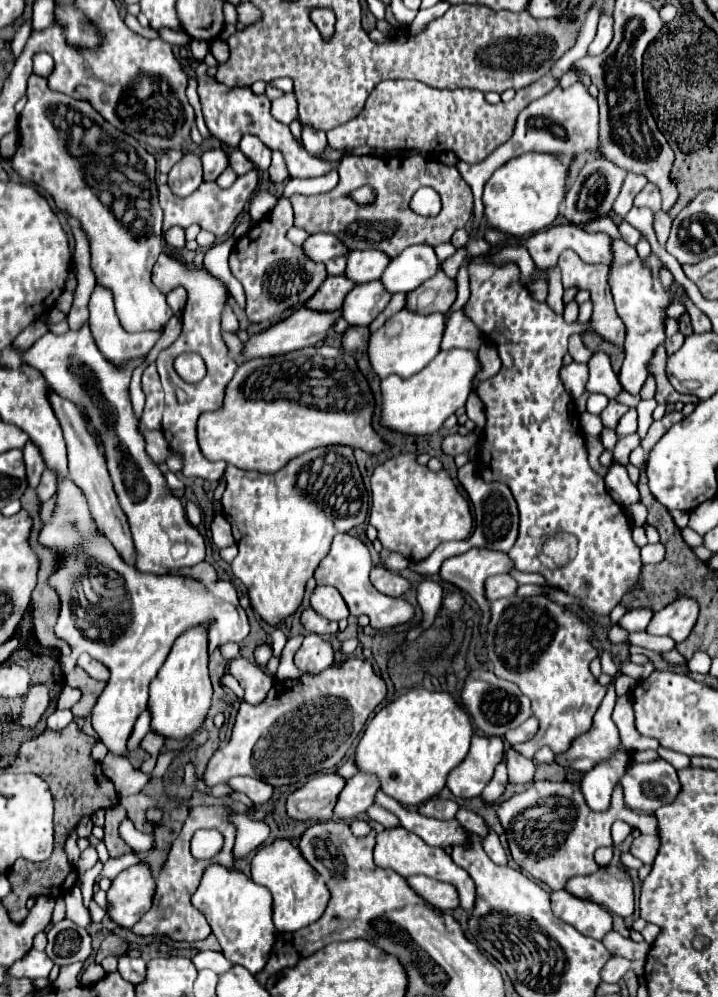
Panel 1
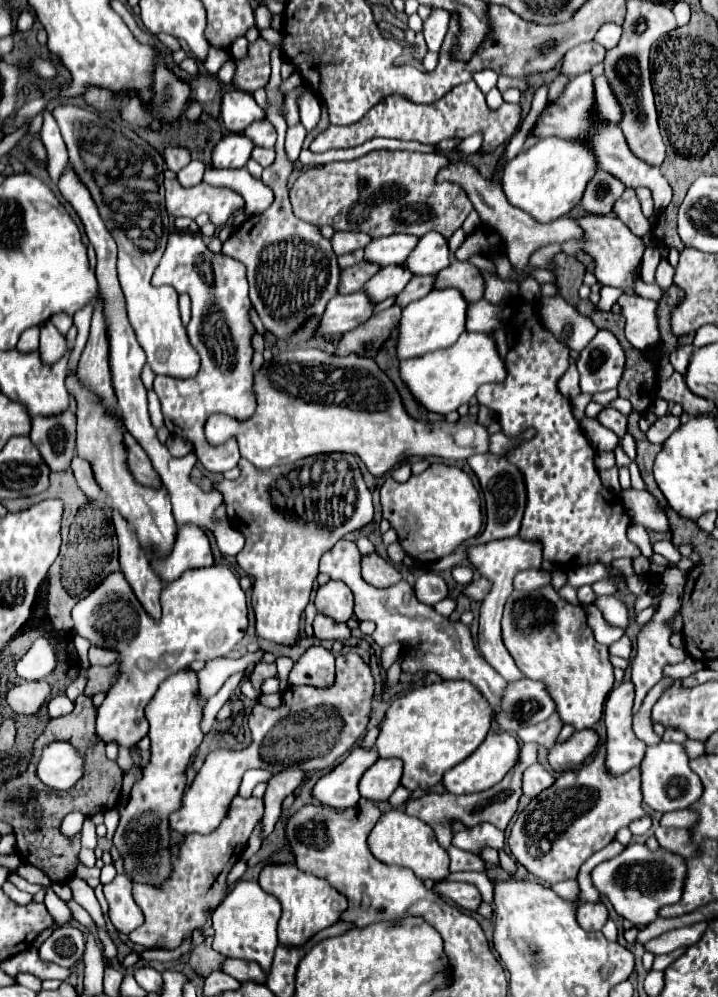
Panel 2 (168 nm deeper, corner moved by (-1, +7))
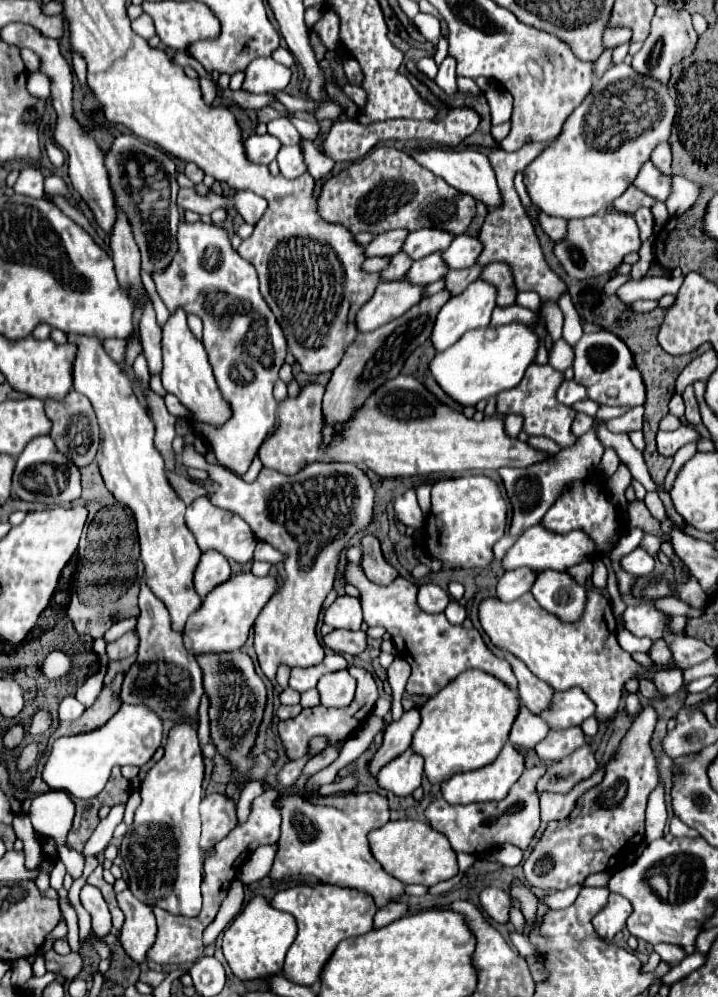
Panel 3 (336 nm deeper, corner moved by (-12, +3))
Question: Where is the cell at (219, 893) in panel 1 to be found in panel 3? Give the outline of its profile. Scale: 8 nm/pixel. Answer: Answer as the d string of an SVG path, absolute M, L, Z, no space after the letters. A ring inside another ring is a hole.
M254 895L242 911L224 929L222 951L238 979L262 979L282 971L288 947L296 937L296 923L292 915L276 911L264 895Z

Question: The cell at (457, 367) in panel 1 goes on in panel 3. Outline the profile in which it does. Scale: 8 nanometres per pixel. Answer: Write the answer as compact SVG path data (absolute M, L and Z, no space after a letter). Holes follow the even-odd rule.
M512 323L474 329L466 331L464 337L460 337L452 347L438 353L430 361L430 373L450 399L462 407L472 407L482 399L490 399L500 391L516 387L522 381L526 367L534 361L536 347L538 341L534 327L528 325Z

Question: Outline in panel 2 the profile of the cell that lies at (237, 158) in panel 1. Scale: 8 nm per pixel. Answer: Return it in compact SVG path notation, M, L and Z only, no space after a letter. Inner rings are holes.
M255 147L253 155L251 155L261 167L269 167L275 161L275 149L263 149L263 147Z

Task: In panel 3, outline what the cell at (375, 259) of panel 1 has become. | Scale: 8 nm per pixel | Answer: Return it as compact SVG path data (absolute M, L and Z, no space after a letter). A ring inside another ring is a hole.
M420 229L420 231L412 231L404 245L402 245L402 253L406 253L412 261L426 257L430 253L442 251L450 245L450 241L454 239L452 233L446 231L438 231L438 229Z

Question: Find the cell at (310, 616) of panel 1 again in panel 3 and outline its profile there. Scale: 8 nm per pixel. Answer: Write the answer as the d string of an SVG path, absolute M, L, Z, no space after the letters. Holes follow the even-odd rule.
M334 629L332 633L324 635L324 643L336 653L350 653L358 655L366 647L366 633L364 631L348 631L348 629Z

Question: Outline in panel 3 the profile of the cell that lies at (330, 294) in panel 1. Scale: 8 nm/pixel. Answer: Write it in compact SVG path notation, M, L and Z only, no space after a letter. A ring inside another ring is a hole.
M396 253L390 257L390 263L384 271L380 271L380 279L382 281L396 281L396 279L402 279L406 275L406 271L410 269L412 261L408 259L406 253Z

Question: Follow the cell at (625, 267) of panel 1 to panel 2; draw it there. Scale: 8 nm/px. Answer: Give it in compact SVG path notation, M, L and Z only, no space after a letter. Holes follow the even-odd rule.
M585 215L577 219L579 227L583 229L581 239L571 239L561 245L561 251L569 257L577 257L581 251L593 259L593 273L601 285L621 287L625 293L633 293L631 279L635 277L635 269L641 263L641 255L645 251L645 243L641 237L633 235L621 219L615 215Z

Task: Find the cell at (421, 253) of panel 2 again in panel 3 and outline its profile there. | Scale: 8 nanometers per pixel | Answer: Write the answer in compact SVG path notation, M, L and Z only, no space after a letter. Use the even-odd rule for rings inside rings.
M458 235L450 247L442 251L442 259L448 269L466 269L476 263L476 257L480 255L482 245L478 239L464 235Z

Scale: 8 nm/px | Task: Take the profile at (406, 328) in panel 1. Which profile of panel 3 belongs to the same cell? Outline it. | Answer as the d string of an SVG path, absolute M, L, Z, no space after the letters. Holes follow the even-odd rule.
M476 281L470 283L468 289L460 295L450 297L450 301L438 311L436 321L434 321L434 329L432 329L432 347L440 353L444 349L448 349L450 345L454 345L466 331L470 329L480 329L480 327L488 327L490 323L490 313L496 307L496 289L484 281Z

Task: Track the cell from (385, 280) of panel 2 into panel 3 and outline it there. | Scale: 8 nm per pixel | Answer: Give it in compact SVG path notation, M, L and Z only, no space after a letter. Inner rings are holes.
M432 253L424 259L418 259L412 263L412 267L408 269L408 273L404 275L404 279L408 279L408 283L416 283L416 285L428 285L434 283L438 279L442 279L442 275L446 273L446 265L440 259L440 253Z

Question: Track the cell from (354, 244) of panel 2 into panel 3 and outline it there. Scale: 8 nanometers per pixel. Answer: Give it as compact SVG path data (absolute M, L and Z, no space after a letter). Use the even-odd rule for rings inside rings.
M396 229L396 231L386 231L382 235L376 235L366 247L366 257L374 257L374 255L396 255L404 243L404 237L408 235L408 231L404 229Z

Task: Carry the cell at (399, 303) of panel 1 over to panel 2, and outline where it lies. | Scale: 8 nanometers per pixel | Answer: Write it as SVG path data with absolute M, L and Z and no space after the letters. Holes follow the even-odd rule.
M421 275L421 277L413 277L413 279L407 283L407 287L399 293L397 303L399 303L401 307L405 307L407 303L425 297L429 291L435 289L435 279L437 279L437 275Z

